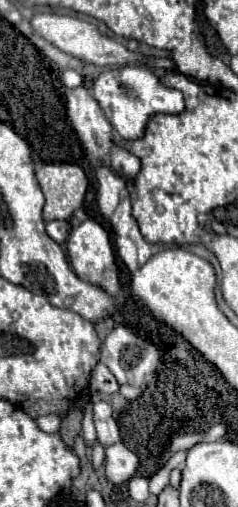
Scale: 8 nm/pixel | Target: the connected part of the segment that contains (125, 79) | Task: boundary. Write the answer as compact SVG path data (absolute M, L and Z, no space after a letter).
M124 65L100 73L92 87L94 99L100 103L106 119L118 131L122 139L138 139L146 127L146 121L156 113L182 113L184 99L178 89L164 87L158 77L146 65Z

